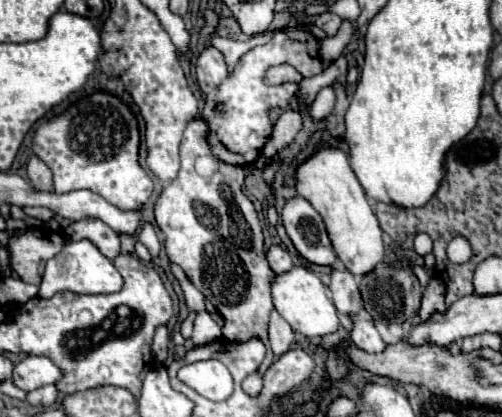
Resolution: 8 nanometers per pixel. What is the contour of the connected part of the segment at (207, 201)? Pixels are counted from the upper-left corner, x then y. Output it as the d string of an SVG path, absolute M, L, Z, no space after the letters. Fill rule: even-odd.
M193 118L187 128L181 142L181 170L175 180L171 180L161 196L155 202L155 220L161 232L165 234L165 252L169 260L177 266L181 266L191 280L191 284L213 302L213 306L223 316L223 336L233 342L245 342L251 338L259 338L267 346L267 356L259 368L259 372L251 374L243 382L243 390L249 396L259 396L263 390L263 374L273 362L273 352L269 348L267 340L267 324L269 324L269 312L273 308L271 302L271 278L273 270L267 264L265 250L263 250L263 230L255 212L253 202L243 194L241 186L245 180L241 166L231 166L225 162L219 162L209 146L207 146L207 124L201 118Z

